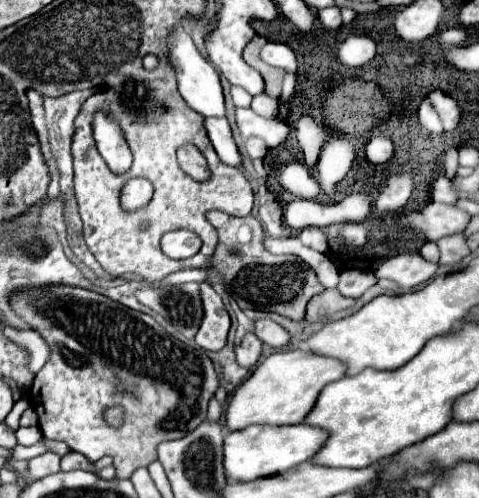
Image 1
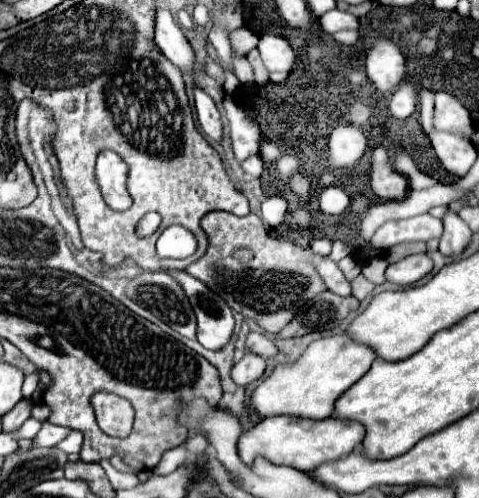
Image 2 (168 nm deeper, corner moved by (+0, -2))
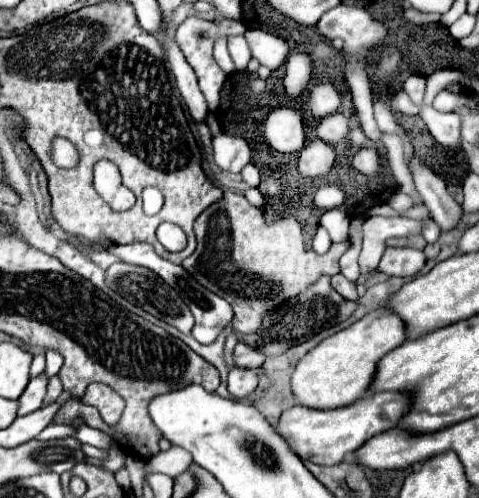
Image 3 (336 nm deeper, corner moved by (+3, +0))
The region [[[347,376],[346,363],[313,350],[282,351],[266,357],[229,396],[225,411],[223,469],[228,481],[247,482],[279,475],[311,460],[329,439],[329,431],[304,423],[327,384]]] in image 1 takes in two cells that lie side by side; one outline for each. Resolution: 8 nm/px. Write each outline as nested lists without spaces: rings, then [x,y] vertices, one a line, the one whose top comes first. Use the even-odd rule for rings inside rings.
[[[313,350],[282,351],[266,357],[250,371],[249,378],[229,396],[225,411],[226,431],[238,431],[249,425],[297,425],[303,423],[327,384],[347,376],[346,363]]]
[[[307,423],[297,425],[249,425],[238,431],[226,431],[223,446],[223,469],[228,481],[247,482],[279,475],[311,460],[329,439],[329,431]]]

